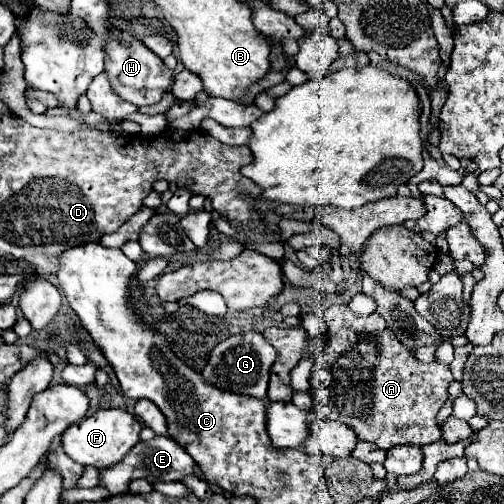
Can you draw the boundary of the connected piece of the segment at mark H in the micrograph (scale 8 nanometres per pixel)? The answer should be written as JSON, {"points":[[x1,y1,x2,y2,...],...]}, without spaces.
{"points":[[112,27,110,37,104,43,104,53,106,53,106,67,104,73,112,85,112,91,132,103,132,105,154,105,162,99,162,95,170,89,172,85,172,71,162,63,158,55,154,55,142,41,138,41,132,33,128,31,118,31]]}

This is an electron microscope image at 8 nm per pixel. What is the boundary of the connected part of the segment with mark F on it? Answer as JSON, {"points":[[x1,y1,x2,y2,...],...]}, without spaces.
{"points":[[100,409,94,415,86,417,84,421,78,421,76,425,70,425,62,433,62,447,68,457,72,457,80,465,90,465,98,469,106,469,116,465,126,457,126,453,140,441,140,429,142,423,130,415,126,409]]}

